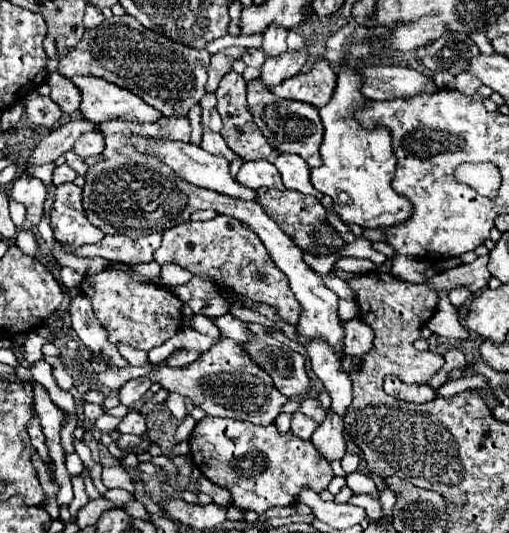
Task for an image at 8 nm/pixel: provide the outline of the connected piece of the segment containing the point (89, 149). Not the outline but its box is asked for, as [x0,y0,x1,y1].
[73,130,103,158]

